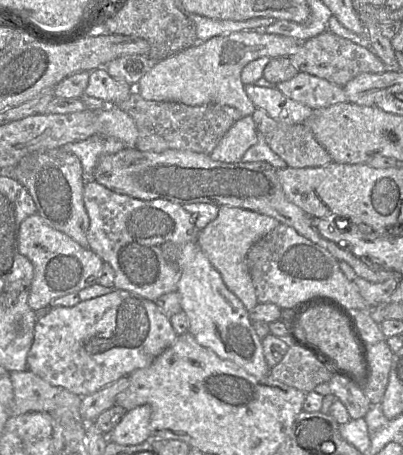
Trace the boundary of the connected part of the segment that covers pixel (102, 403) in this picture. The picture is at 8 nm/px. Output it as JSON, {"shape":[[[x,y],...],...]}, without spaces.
{"shape":[[[123,376],[116,382],[103,387],[95,393],[82,397],[80,416],[85,424],[95,422],[97,417],[105,410],[116,405],[115,400],[119,393],[129,386],[129,376]]]}

